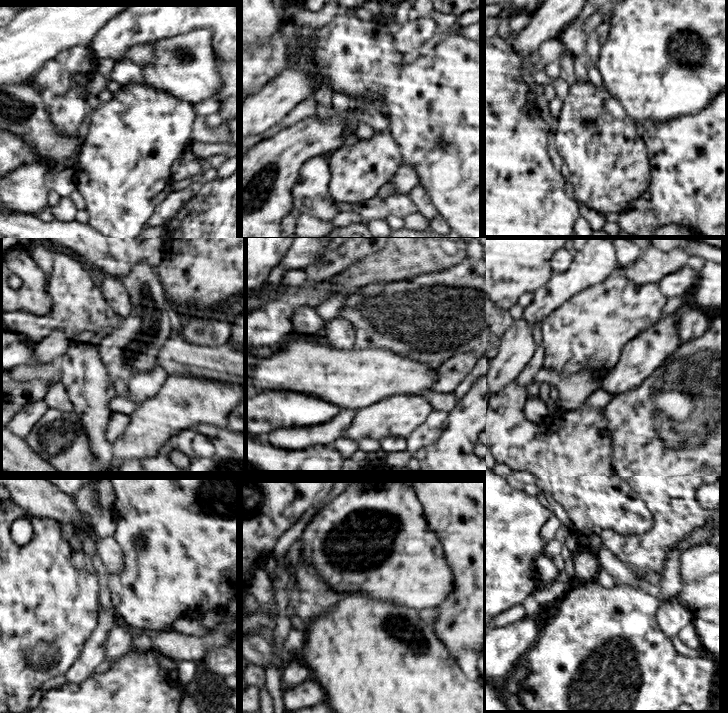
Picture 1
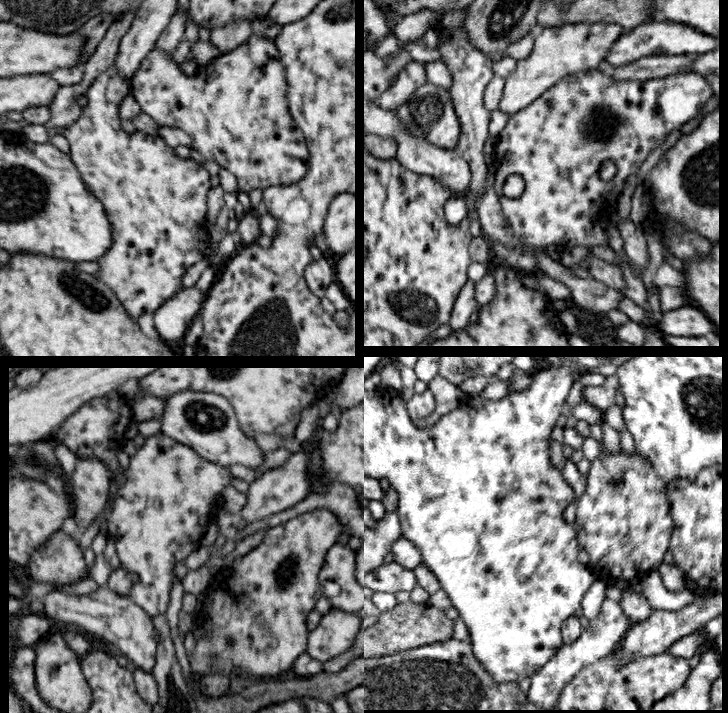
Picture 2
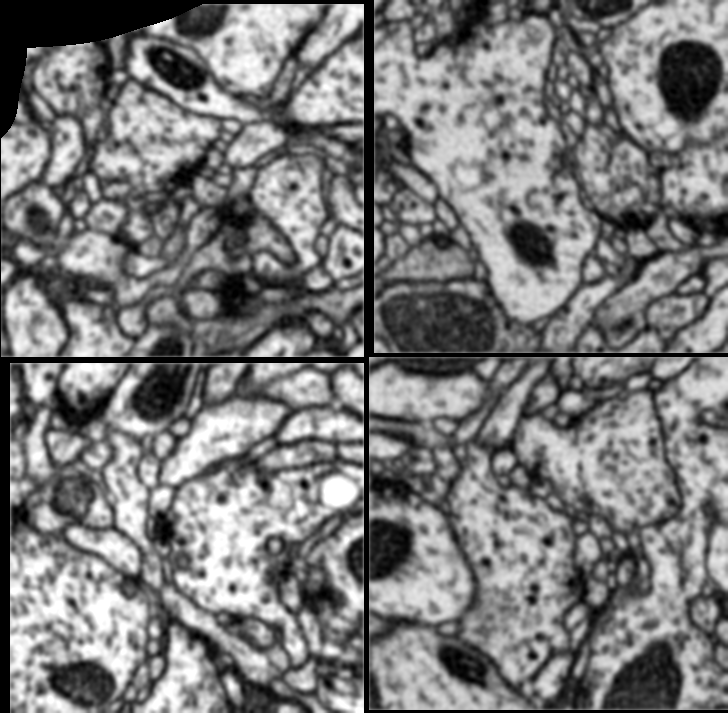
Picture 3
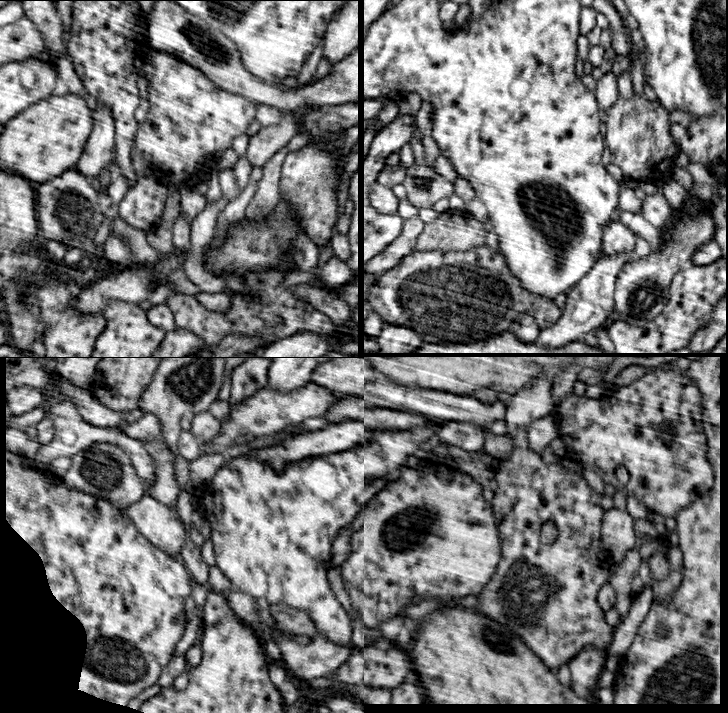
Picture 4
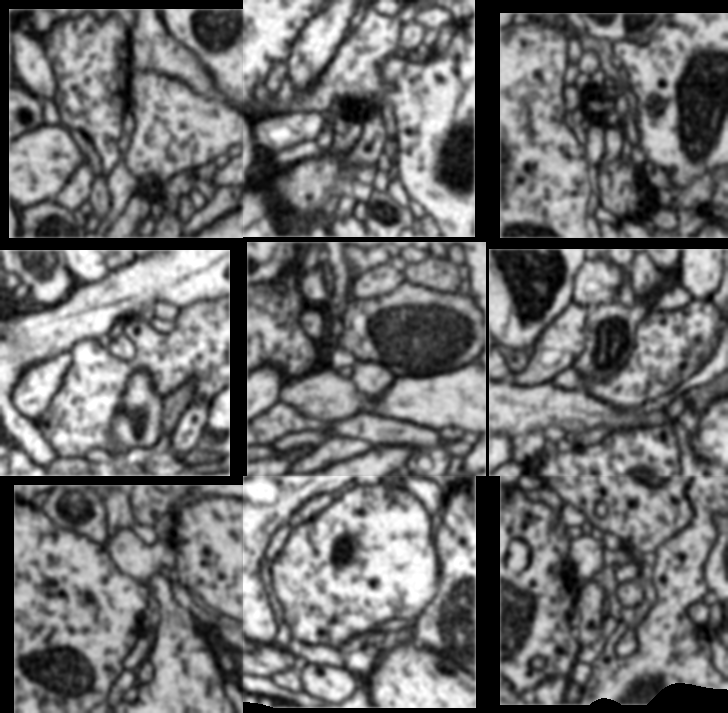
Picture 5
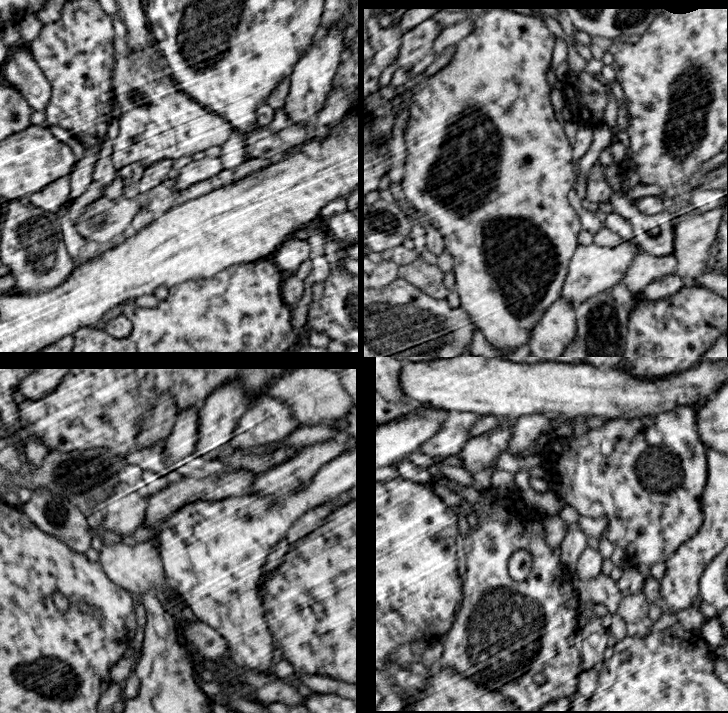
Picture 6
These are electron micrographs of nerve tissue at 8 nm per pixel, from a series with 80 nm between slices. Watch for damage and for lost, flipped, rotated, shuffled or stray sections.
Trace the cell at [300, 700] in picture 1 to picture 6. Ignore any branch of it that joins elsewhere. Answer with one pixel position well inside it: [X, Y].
[336, 712]

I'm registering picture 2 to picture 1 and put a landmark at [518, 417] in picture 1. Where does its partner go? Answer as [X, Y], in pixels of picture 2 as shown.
[170, 72]

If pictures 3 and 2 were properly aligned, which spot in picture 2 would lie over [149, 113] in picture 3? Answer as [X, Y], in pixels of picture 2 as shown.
[171, 462]

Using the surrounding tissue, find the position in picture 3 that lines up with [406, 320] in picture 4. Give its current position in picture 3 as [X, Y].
[384, 339]

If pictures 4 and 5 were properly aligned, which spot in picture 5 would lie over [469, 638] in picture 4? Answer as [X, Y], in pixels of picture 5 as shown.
[415, 659]

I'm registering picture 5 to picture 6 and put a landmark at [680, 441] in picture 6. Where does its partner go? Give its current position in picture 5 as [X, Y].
[660, 459]

